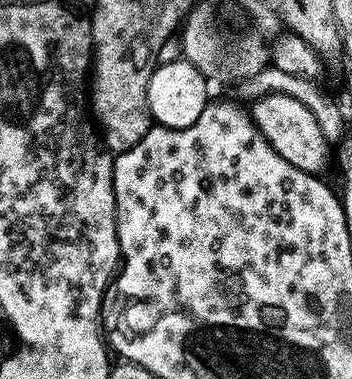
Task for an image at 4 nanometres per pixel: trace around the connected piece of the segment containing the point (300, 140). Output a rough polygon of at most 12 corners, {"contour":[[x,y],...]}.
{"contour":[[268,92],[251,122],[289,164],[319,174],[327,136],[309,107]]}

